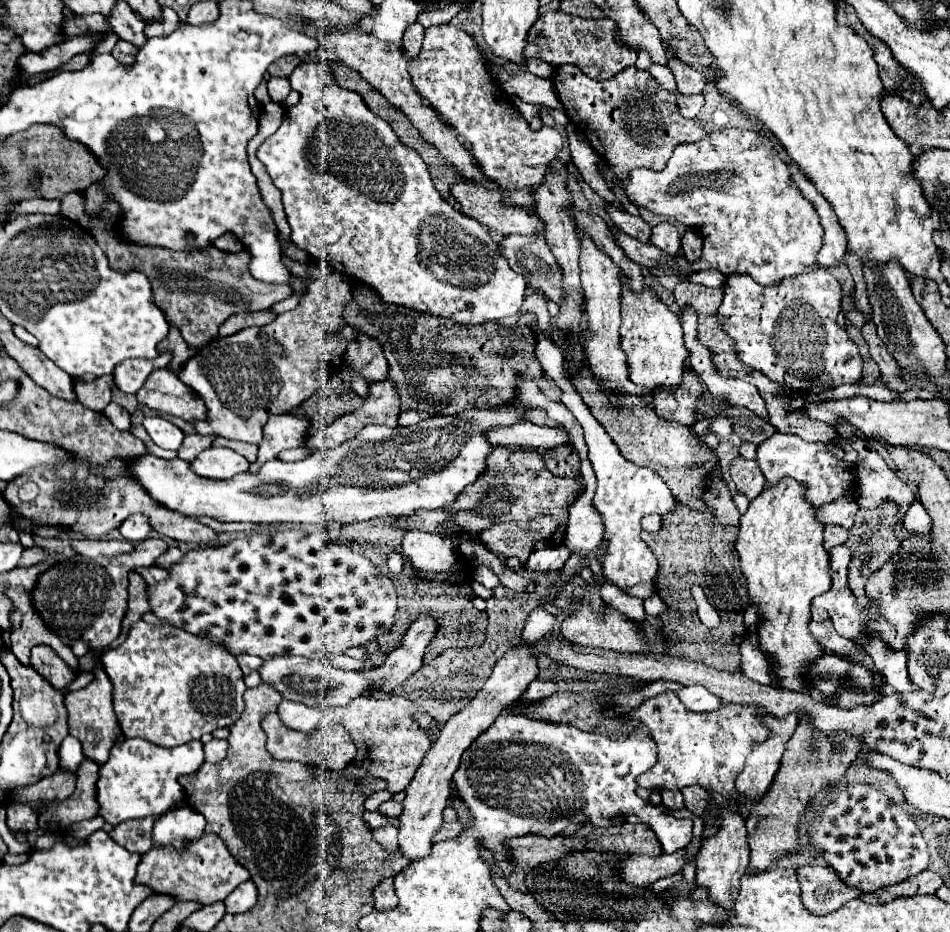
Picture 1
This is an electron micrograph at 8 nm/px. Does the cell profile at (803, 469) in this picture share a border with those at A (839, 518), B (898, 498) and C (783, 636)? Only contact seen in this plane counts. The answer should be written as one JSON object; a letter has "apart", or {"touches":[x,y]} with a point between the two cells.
{"A":{"touches":[831,501]},"B":{"touches":[856,475]},"C":{"touches":[801,483]}}

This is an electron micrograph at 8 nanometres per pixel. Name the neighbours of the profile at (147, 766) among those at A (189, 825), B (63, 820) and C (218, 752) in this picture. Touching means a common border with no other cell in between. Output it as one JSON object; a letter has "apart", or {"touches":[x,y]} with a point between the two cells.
{"A":{"touches":[167,810]},"B":{"touches":[96,790]},"C":{"touches":[203,752]}}

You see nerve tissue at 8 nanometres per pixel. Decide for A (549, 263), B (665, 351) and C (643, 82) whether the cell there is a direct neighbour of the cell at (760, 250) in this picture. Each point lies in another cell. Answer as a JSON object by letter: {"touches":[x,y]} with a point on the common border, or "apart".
{"A":"apart","B":"apart","C":{"touches":[667,160]}}

